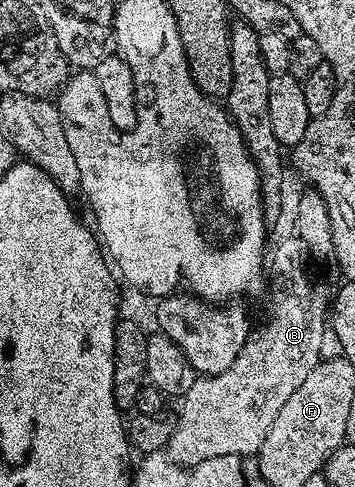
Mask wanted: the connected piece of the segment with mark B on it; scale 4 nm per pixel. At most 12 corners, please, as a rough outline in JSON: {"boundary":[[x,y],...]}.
{"boundary":[[299,241],[272,253],[268,314],[185,391],[173,463],[259,454],[320,364],[326,305]]}

